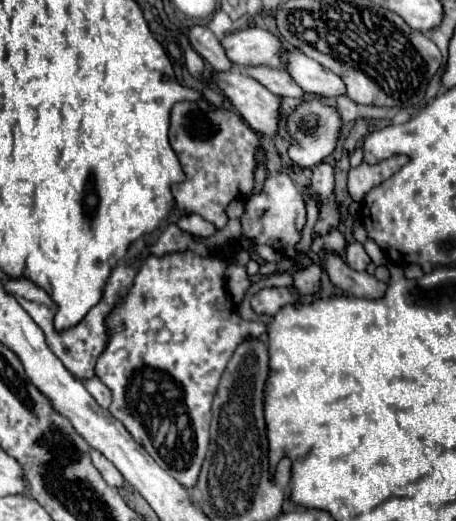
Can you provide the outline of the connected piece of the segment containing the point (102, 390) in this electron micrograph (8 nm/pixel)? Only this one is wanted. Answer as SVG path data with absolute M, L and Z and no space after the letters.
M91 378L91 380L83 380L85 388L89 390L89 394L97 400L99 406L109 408L111 406L111 390L99 380L99 378Z

